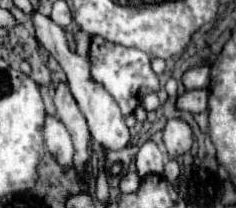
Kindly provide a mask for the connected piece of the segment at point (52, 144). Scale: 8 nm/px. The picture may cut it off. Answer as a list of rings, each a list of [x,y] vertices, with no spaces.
[[[46,114],[44,126],[44,144],[48,148],[48,152],[64,166],[70,168],[72,166],[72,154],[74,154],[74,146],[72,146],[72,136],[68,132],[68,128],[62,124],[60,118]]]

